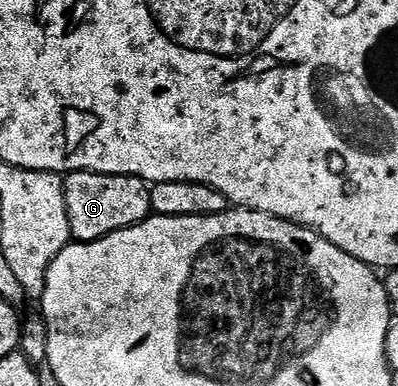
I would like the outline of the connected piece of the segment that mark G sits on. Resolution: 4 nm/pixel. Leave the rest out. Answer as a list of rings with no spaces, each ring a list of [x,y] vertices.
[[[95,171],[69,172],[64,179],[64,201],[71,236],[77,242],[91,243],[143,223],[152,214],[150,188],[151,184],[131,175],[105,175]]]

